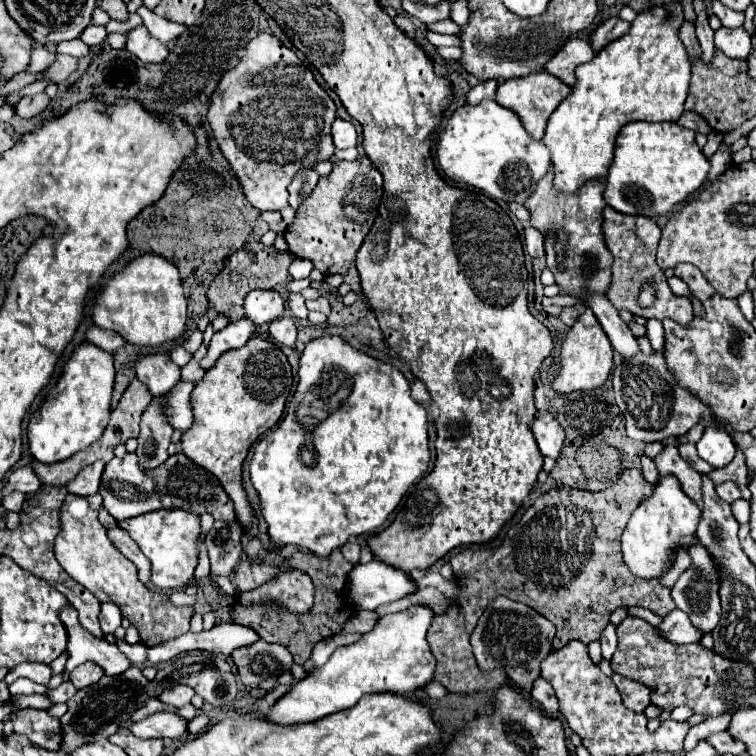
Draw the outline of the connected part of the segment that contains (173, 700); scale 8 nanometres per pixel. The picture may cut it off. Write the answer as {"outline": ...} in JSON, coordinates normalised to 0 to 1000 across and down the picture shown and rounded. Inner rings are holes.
{"outline":[[[233,906],[233,909],[220,911],[214,919],[209,919],[209,925],[228,933],[228,935],[243,935],[243,933],[251,930],[251,925],[257,919],[259,919],[257,911],[251,911],[249,906]]]}

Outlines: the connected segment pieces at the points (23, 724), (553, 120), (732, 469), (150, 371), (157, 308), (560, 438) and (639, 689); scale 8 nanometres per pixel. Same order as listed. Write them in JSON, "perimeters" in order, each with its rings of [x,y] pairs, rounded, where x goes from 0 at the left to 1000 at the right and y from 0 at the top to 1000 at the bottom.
{"perimeters":[[[[29,938],[29,940],[19,943],[13,951],[19,959],[19,970],[34,972],[40,978],[40,983],[45,983],[48,988],[66,991],[66,993],[79,991],[79,980],[82,980],[79,954],[66,948],[61,940]]],[[[899,4],[886,7],[884,25],[881,12],[865,9],[860,15],[844,17],[844,22],[836,28],[833,44],[828,49],[815,52],[812,57],[802,60],[788,75],[762,94],[762,112],[757,115],[757,123],[738,139],[738,144],[728,152],[720,192],[725,192],[730,202],[730,221],[733,221],[733,250],[741,255],[759,255],[778,239],[802,237],[804,224],[812,210],[812,189],[817,181],[817,173],[836,163],[836,160],[897,160],[905,149],[905,134],[913,112],[913,81],[910,70],[897,52],[897,38],[902,30],[902,9]]],[[[979,591],[974,594],[974,604],[960,618],[942,626],[942,636],[947,642],[952,642],[955,636],[963,636],[963,634],[979,644],[981,659],[991,663],[995,653],[989,646],[989,618],[987,618],[987,604],[981,602]]],[[[196,470],[180,480],[183,501],[198,515],[204,525],[222,520],[238,504],[238,485],[225,478],[222,470]]],[[[193,335],[153,361],[132,388],[124,403],[122,422],[130,433],[153,438],[175,456],[212,459],[235,448],[246,438],[249,401],[243,393],[235,356],[217,340]]],[[[706,554],[704,562],[701,562],[706,578],[709,578],[709,586],[717,597],[717,602],[725,602],[730,607],[735,607],[741,602],[741,594],[743,594],[743,586],[746,586],[746,567],[741,565],[738,557],[714,557],[714,554]]],[[[817,890],[810,893],[810,901],[817,909],[817,914],[823,919],[823,927],[825,927],[825,933],[831,938],[847,943],[847,940],[852,940],[860,933],[860,909],[849,906],[847,901],[828,898],[828,896],[817,893]]]]}

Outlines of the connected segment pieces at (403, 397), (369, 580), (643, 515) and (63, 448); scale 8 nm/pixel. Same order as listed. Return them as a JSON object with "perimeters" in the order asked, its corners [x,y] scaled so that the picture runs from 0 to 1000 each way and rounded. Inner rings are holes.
{"perimeters":[[[[447,443],[444,446],[421,446],[421,448],[413,448],[413,451],[405,454],[402,467],[397,472],[394,499],[397,499],[397,504],[394,504],[392,520],[384,528],[373,557],[365,565],[360,565],[357,570],[352,570],[347,575],[347,581],[341,583],[339,594],[336,594],[336,604],[331,610],[331,634],[333,634],[333,639],[336,639],[336,644],[344,655],[344,673],[347,673],[347,681],[349,681],[352,692],[354,692],[357,716],[368,724],[373,724],[373,721],[397,721],[397,724],[405,724],[407,729],[413,729],[423,737],[431,737],[431,734],[437,734],[439,726],[452,724],[466,708],[492,705],[500,697],[505,697],[505,692],[524,673],[545,639],[550,639],[566,626],[566,612],[569,612],[566,552],[563,552],[563,541],[542,525],[542,507],[524,483],[508,480],[503,475],[489,472],[481,464],[474,464],[474,462],[463,459]]],[[[500,739],[468,747],[468,753],[460,758],[460,779],[466,798],[471,798],[471,806],[489,808],[550,782],[537,758]]],[[[892,628],[870,631],[862,655],[847,663],[823,705],[823,731],[831,753],[849,766],[873,763],[889,747],[884,742],[884,729],[915,718],[926,681],[923,668],[915,660],[907,660]]],[[[108,454],[98,462],[95,472],[87,478],[77,509],[63,520],[56,538],[42,549],[37,562],[40,597],[53,612],[87,610],[103,597],[119,591],[130,583],[146,554],[146,528],[151,515],[151,483],[148,470],[124,459],[122,454]]]]}

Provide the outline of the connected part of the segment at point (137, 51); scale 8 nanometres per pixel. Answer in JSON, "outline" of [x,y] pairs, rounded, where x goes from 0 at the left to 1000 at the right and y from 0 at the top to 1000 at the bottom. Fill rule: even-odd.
{"outline":[[[183,33],[167,44],[167,65],[190,83],[214,83],[222,73],[222,62],[196,44],[190,33]]]}

